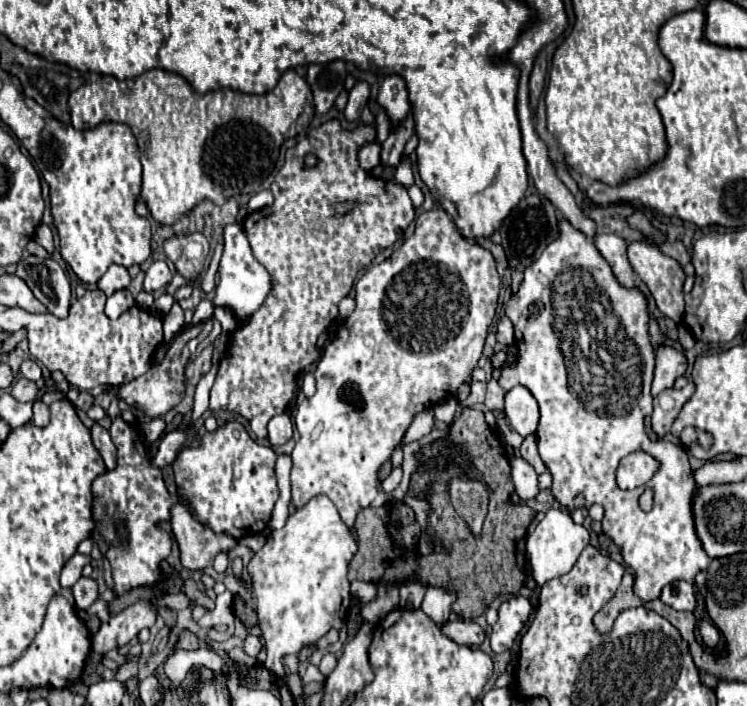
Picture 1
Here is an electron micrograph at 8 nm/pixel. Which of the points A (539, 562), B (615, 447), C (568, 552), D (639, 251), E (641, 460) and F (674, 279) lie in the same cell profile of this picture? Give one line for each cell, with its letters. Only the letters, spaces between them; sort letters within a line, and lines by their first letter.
A C
B
D F
E

